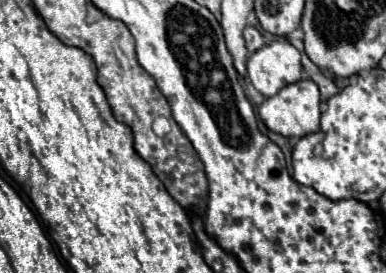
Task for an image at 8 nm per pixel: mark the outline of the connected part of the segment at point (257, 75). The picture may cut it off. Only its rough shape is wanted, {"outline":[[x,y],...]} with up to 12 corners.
{"outline":[[288,41],[248,59],[250,83],[264,97],[300,81],[300,53]]}

